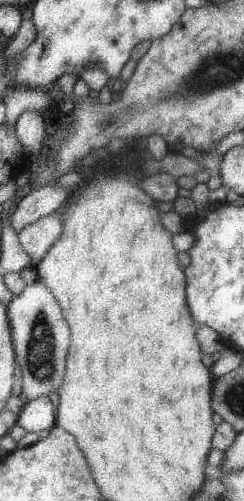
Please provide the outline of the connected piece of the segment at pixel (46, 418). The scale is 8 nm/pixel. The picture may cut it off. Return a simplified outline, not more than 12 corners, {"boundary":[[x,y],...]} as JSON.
{"boundary":[[49,396],[29,400],[18,416],[27,432],[56,426]]}

